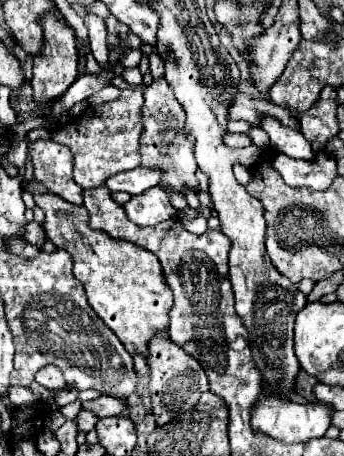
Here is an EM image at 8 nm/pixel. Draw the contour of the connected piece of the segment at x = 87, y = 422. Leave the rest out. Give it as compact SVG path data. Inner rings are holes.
M81 410L79 416L75 418L77 424L79 424L79 430L81 432L89 432L95 428L95 424L99 422L99 416L95 412L89 412L89 410Z

